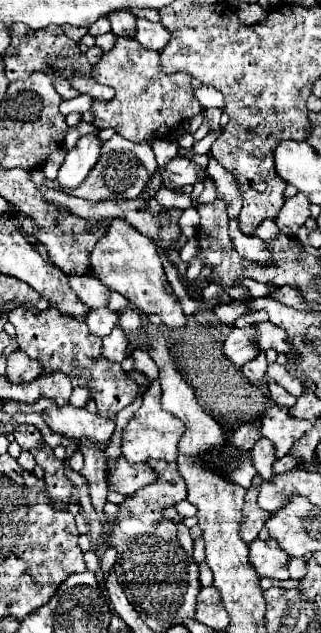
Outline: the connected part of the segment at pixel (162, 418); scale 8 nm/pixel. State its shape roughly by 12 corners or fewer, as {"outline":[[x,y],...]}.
{"outline":[[160,385],[146,391],[122,431],[128,463],[176,461],[184,423],[160,407]]}

